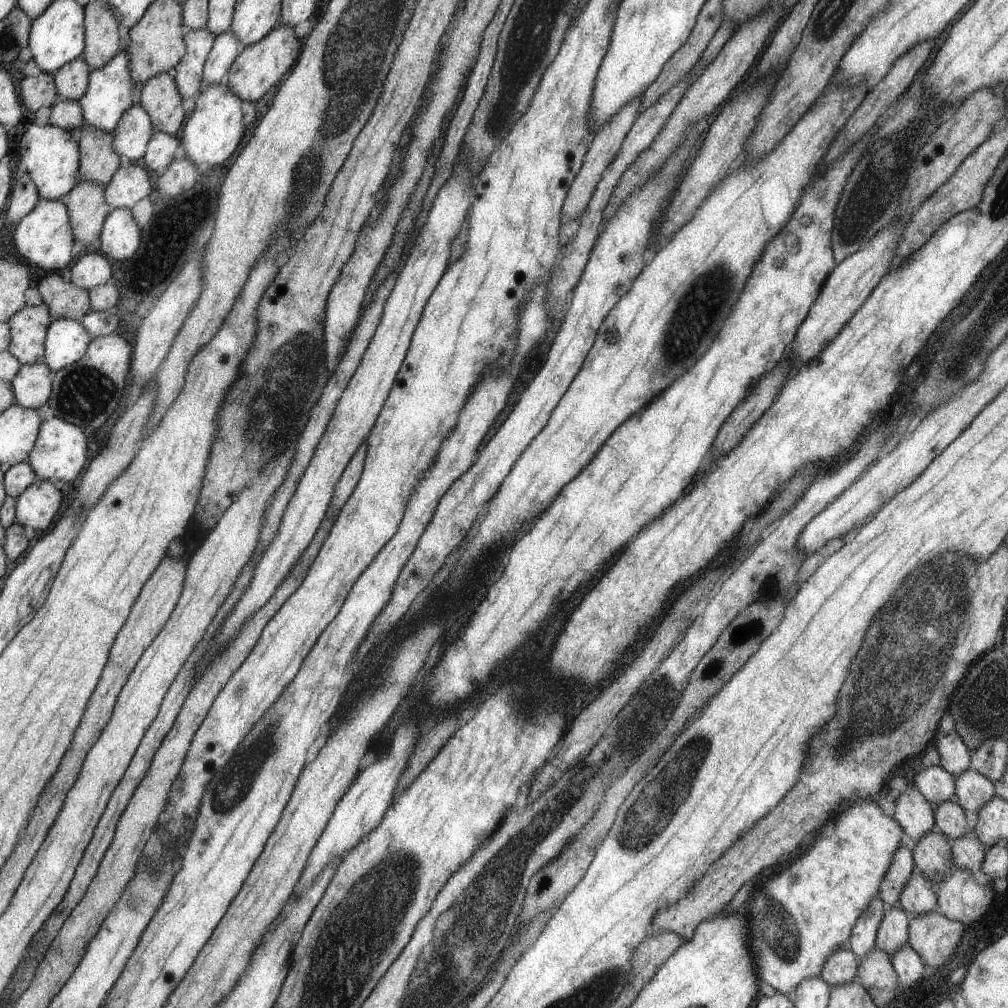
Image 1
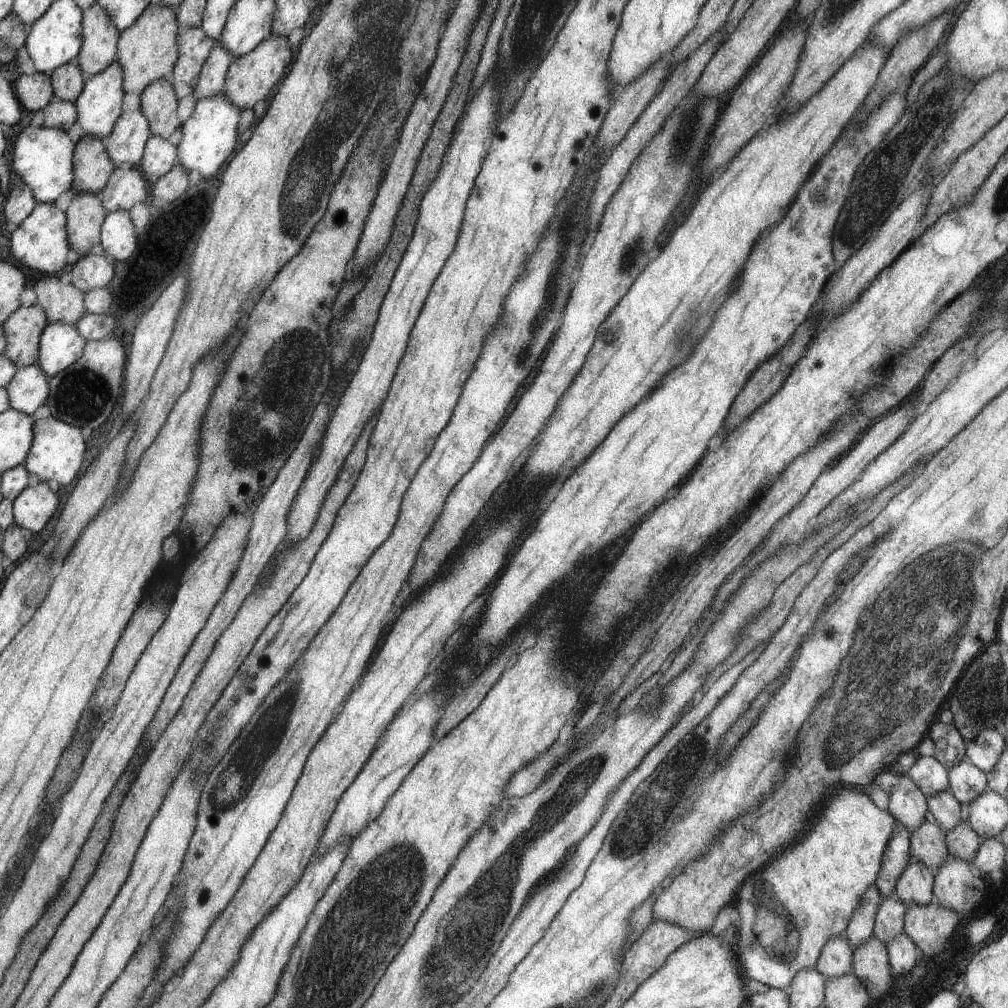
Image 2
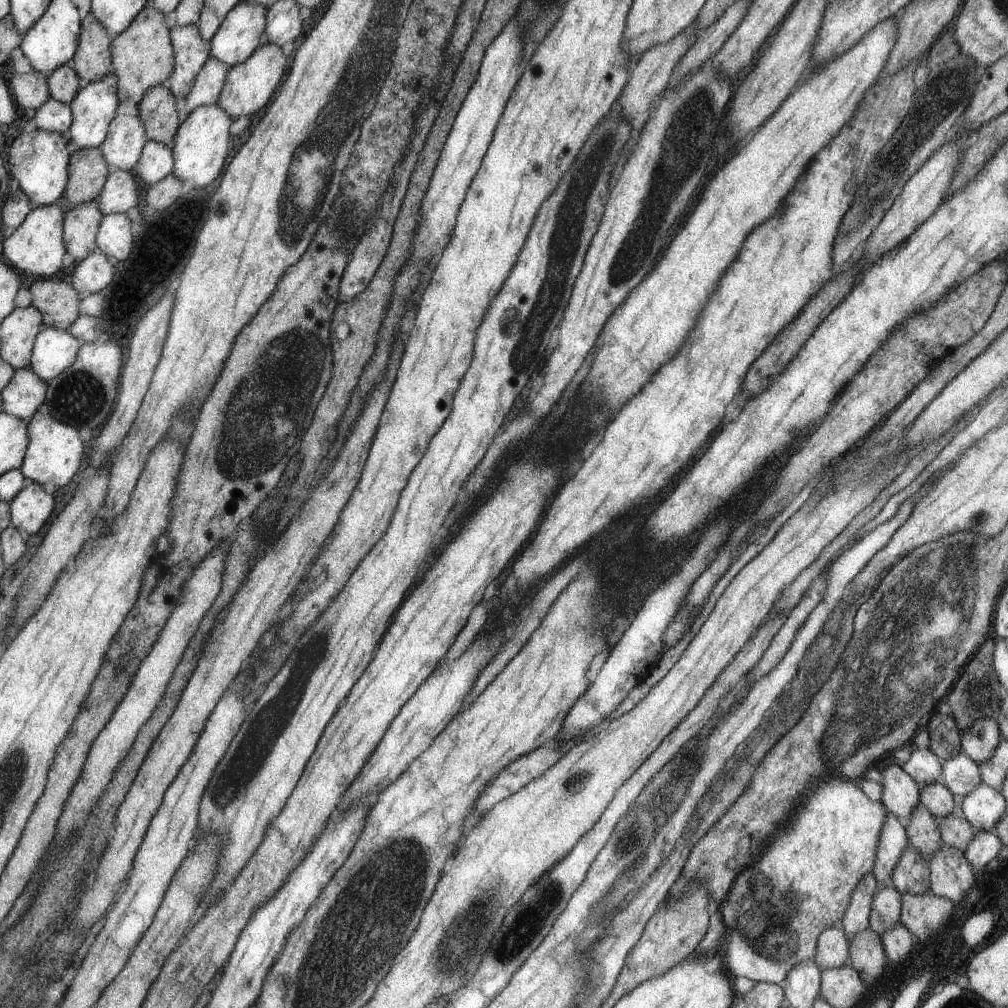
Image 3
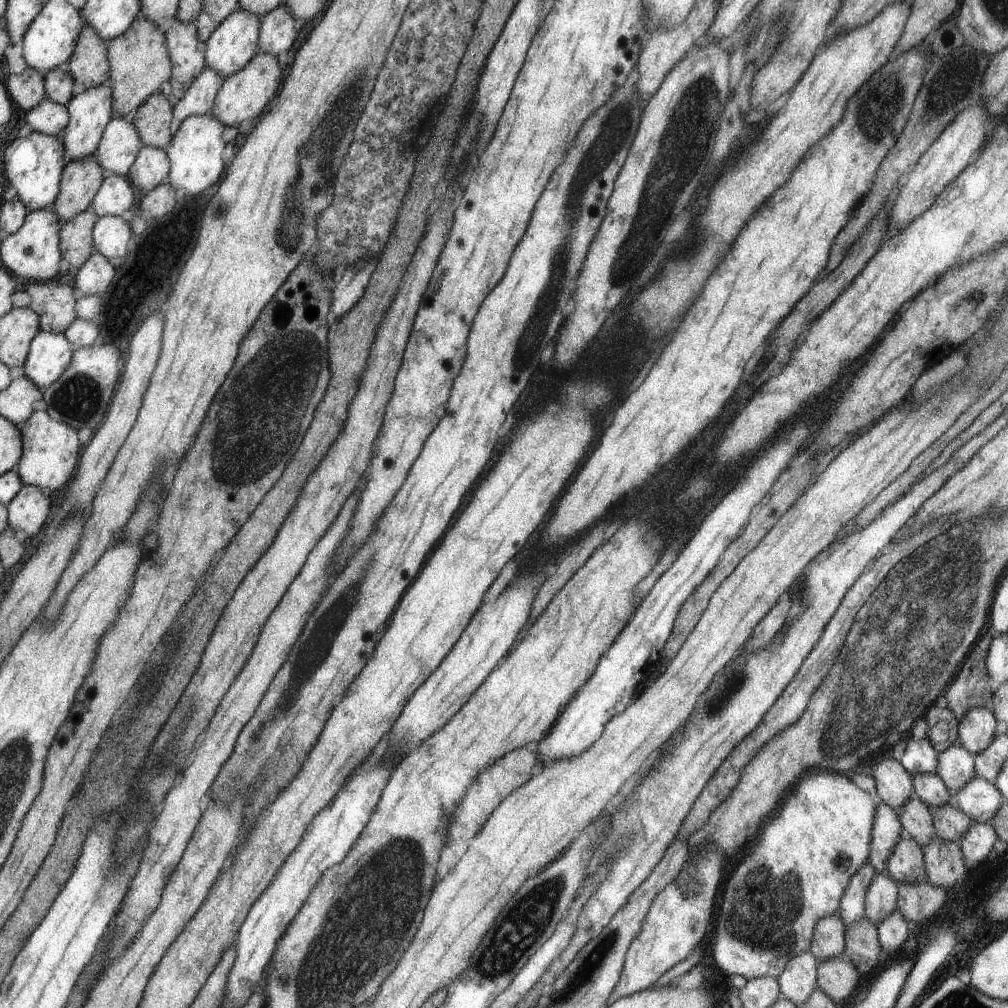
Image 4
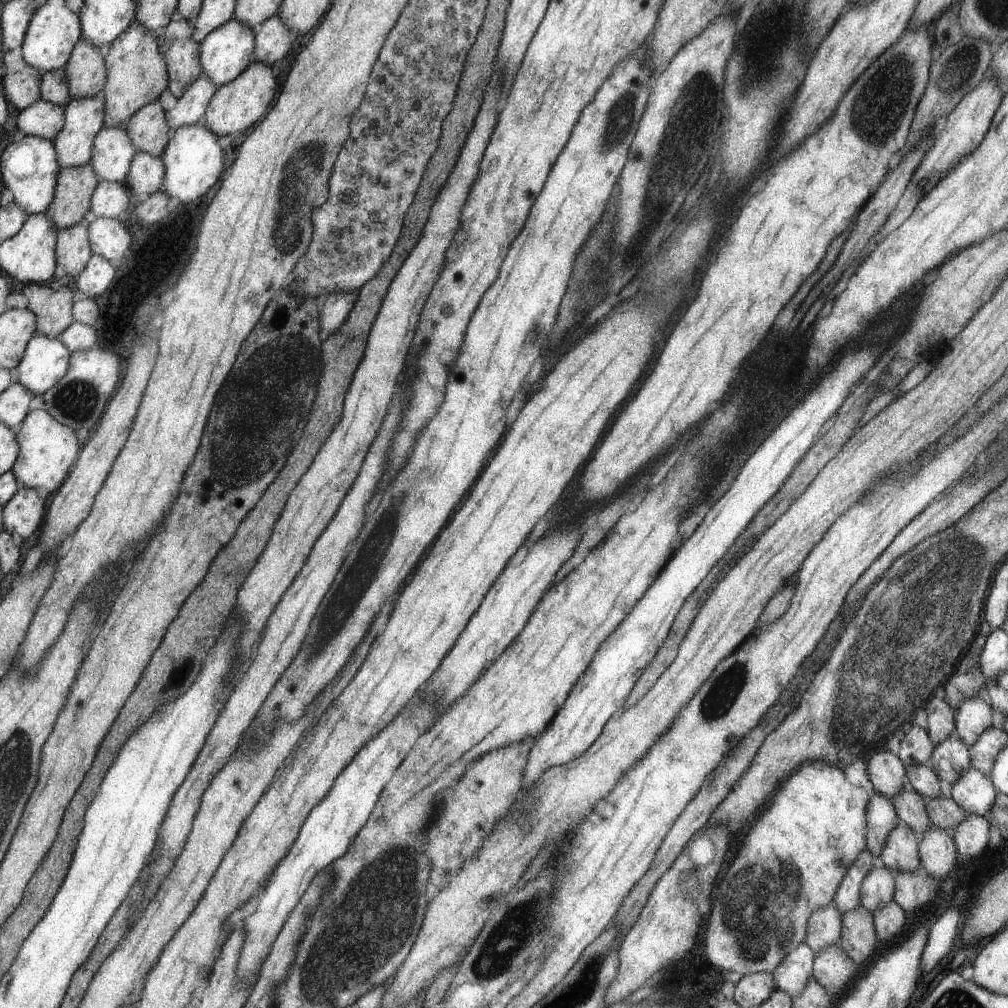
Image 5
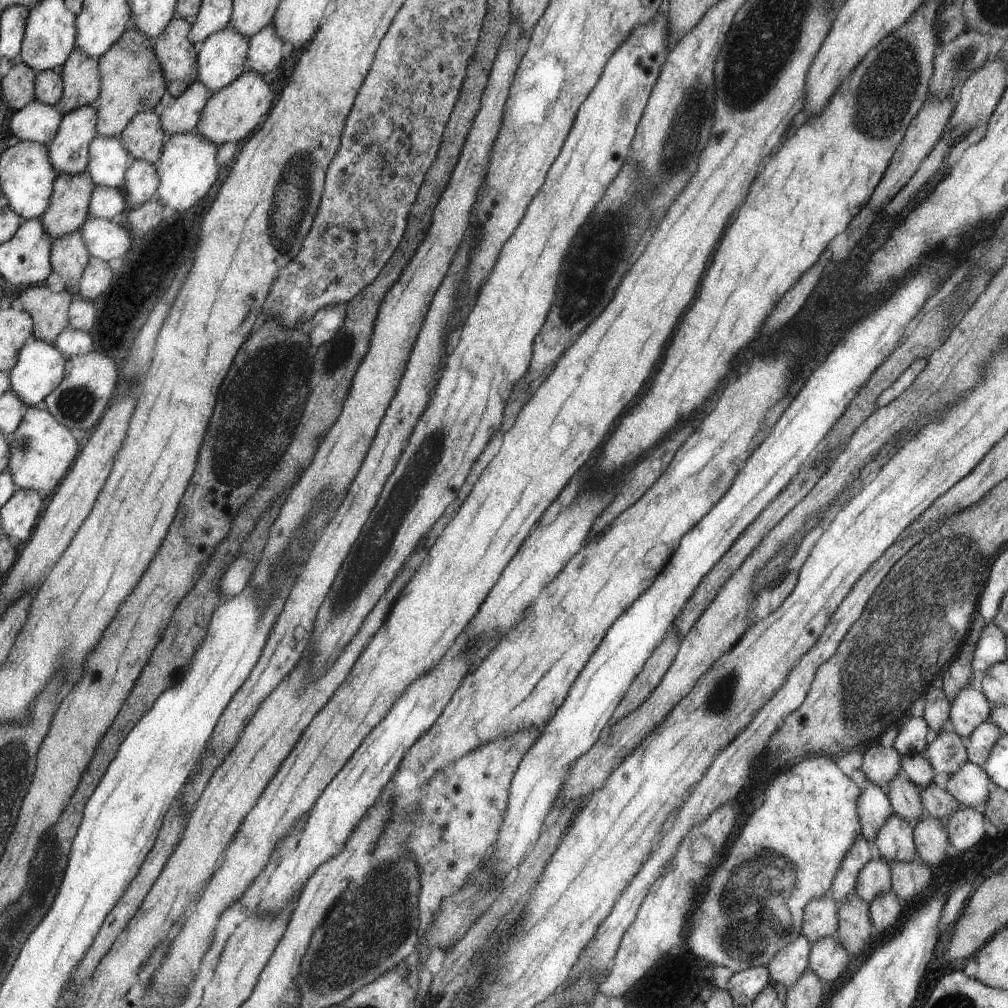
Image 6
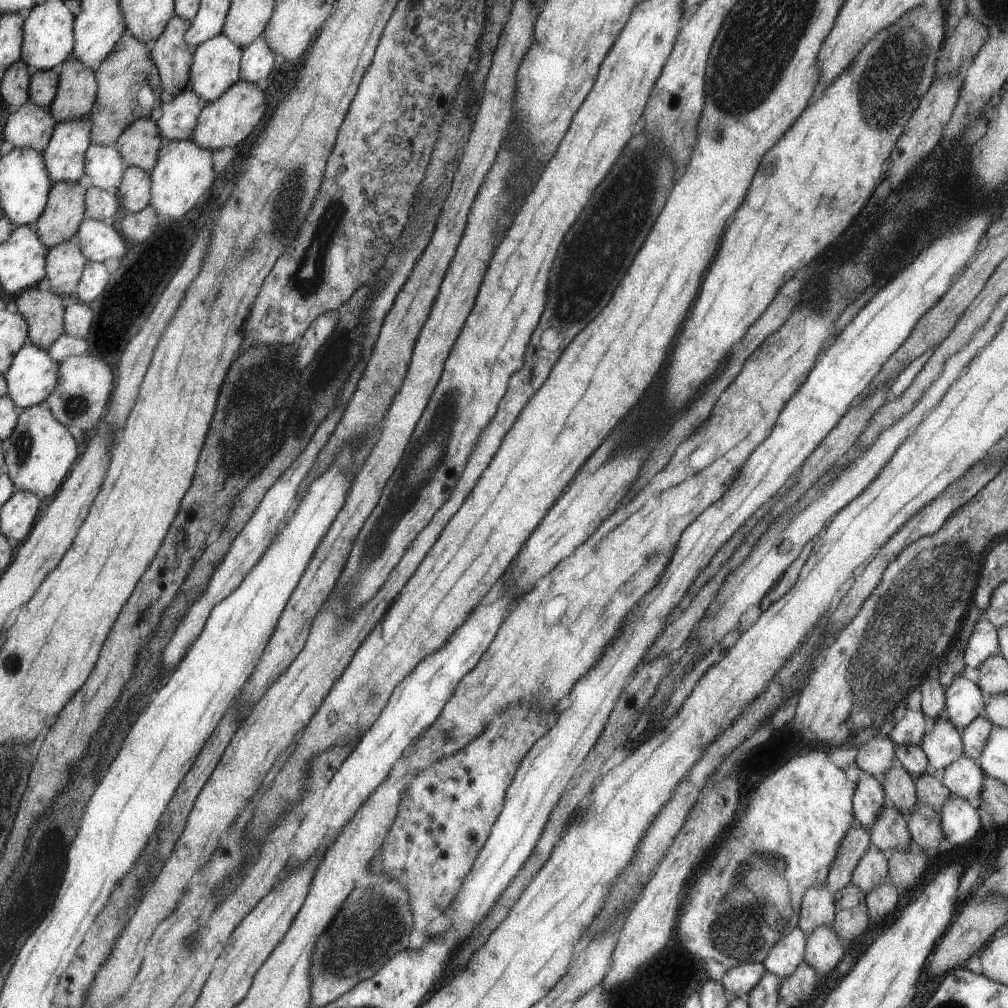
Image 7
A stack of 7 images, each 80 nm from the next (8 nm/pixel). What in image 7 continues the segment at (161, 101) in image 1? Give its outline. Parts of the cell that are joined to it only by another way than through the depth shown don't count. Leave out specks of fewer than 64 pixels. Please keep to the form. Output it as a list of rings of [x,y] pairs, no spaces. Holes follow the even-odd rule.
[[[142,118],[126,128],[114,146],[128,167],[136,166],[150,173],[157,165],[163,141],[154,120]]]

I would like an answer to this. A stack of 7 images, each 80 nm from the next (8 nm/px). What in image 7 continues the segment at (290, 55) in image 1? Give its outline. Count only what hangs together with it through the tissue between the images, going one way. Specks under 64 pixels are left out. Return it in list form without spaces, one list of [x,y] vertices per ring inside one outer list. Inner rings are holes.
[[[240,79],[225,95],[220,96],[219,100],[214,100],[202,108],[191,137],[192,142],[198,144],[200,148],[214,151],[221,150],[224,146],[236,146],[254,132],[254,128],[262,122],[264,114],[266,114],[264,92],[256,88],[256,84]]]

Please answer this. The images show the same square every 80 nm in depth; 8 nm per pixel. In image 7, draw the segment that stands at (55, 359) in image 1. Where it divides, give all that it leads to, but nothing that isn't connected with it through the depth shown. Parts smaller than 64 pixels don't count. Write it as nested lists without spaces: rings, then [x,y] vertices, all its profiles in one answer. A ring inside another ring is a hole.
[[[28,342],[14,356],[10,368],[6,370],[4,380],[6,380],[6,396],[16,404],[16,408],[23,411],[26,408],[34,407],[42,401],[46,401],[56,390],[60,379],[60,368],[57,360],[50,356],[47,350],[42,350]]]

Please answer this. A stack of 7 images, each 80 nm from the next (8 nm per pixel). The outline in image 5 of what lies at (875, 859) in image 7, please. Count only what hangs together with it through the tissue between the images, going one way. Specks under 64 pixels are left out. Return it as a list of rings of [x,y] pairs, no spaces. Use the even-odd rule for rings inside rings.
[[[870,869],[861,886],[861,906],[874,914],[894,898],[896,872],[892,869]]]

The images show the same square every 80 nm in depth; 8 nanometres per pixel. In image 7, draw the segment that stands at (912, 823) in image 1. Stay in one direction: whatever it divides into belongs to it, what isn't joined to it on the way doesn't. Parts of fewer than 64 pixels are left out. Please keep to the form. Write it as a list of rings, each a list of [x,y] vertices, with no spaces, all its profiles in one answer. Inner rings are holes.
[[[879,736],[870,738],[864,744],[858,745],[857,750],[855,762],[862,771],[869,775],[874,775],[881,780],[893,767],[896,746],[888,737],[886,739],[880,739]]]

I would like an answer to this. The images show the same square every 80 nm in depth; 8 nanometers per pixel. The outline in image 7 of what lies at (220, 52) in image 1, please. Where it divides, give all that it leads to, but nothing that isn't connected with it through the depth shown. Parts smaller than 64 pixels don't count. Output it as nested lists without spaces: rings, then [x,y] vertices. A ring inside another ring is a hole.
[[[189,88],[169,104],[162,104],[162,116],[156,122],[160,136],[165,141],[191,139],[205,105],[206,102]]]

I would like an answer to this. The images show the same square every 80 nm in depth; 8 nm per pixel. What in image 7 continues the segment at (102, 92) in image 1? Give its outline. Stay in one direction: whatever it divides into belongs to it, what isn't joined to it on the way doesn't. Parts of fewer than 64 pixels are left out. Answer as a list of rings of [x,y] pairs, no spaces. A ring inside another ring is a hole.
[[[89,116],[66,120],[55,126],[48,146],[41,152],[52,184],[80,182],[84,176],[85,153],[92,143],[91,132]]]

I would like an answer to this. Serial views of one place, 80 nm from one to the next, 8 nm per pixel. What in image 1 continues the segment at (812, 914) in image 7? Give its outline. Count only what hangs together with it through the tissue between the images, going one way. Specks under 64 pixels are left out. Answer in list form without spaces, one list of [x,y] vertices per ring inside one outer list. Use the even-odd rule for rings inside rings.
[[[839,948],[826,959],[820,978],[826,981],[831,988],[852,983],[856,980],[858,965],[859,960],[850,948]]]

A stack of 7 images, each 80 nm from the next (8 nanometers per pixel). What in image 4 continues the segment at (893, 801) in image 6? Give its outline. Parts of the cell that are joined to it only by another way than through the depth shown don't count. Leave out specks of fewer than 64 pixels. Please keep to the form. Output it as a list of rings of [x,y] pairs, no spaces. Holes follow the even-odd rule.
[[[912,796],[900,809],[899,819],[904,834],[909,836],[916,844],[925,847],[935,837],[933,818],[929,806]]]

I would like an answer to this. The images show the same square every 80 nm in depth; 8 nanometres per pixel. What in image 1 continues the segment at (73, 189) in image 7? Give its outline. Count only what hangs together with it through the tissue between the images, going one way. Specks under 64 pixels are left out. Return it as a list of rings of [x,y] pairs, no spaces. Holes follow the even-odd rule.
[[[88,125],[82,128],[80,140],[79,172],[82,180],[107,185],[124,163],[115,149],[113,134]]]

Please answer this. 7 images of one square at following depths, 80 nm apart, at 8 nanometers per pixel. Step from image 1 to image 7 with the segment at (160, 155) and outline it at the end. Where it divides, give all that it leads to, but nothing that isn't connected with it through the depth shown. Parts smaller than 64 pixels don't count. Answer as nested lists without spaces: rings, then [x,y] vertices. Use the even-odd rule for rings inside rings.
[[[128,167],[124,172],[123,178],[118,186],[116,194],[120,206],[124,206],[125,213],[136,214],[150,205],[150,192],[152,182],[149,172],[136,168]]]

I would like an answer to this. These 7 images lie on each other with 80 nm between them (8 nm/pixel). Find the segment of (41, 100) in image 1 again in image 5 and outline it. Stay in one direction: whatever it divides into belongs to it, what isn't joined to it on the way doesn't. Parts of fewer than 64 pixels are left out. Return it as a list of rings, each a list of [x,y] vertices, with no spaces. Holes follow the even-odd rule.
[[[30,65],[23,70],[6,73],[3,78],[9,101],[23,111],[40,100],[40,74]]]

